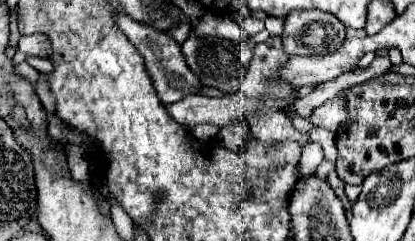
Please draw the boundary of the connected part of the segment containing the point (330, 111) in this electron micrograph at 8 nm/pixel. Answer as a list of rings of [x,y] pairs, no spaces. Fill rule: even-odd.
[[[339,93],[322,106],[315,108],[309,121],[327,130],[337,130],[340,122],[348,117],[345,107],[346,96],[344,93]]]

